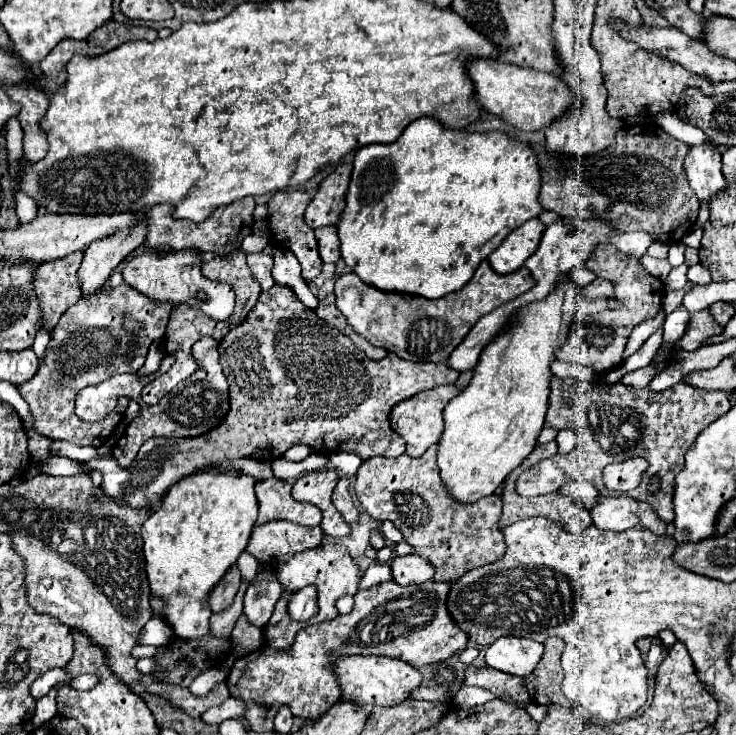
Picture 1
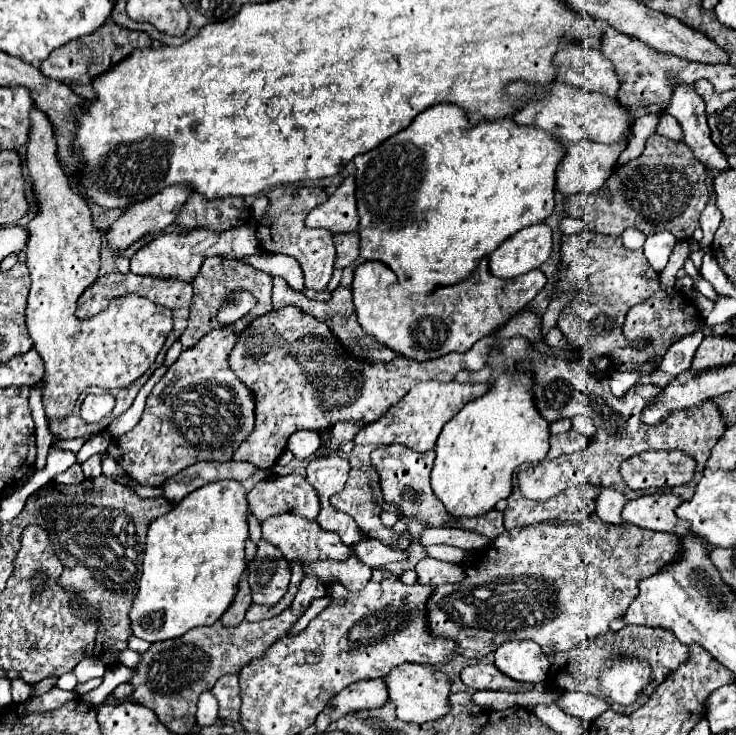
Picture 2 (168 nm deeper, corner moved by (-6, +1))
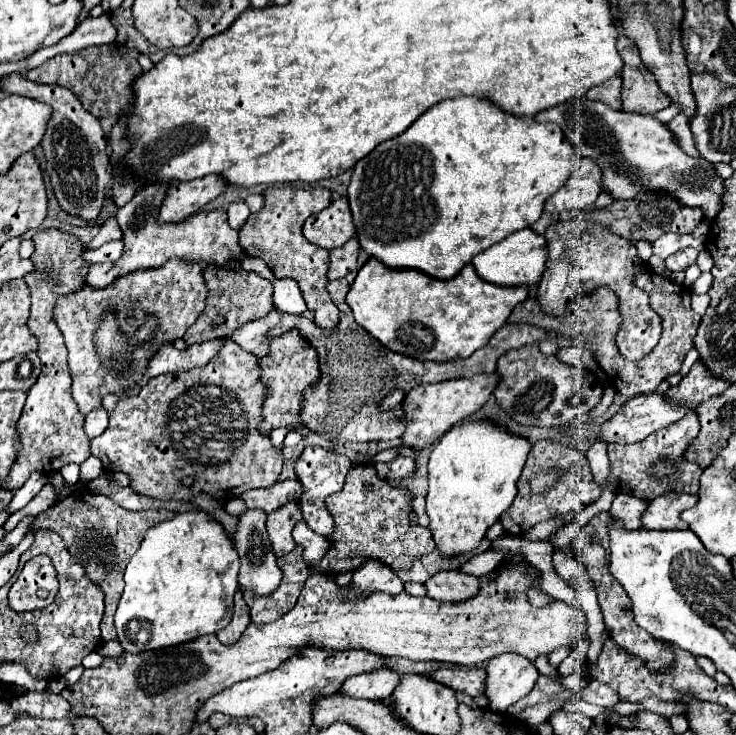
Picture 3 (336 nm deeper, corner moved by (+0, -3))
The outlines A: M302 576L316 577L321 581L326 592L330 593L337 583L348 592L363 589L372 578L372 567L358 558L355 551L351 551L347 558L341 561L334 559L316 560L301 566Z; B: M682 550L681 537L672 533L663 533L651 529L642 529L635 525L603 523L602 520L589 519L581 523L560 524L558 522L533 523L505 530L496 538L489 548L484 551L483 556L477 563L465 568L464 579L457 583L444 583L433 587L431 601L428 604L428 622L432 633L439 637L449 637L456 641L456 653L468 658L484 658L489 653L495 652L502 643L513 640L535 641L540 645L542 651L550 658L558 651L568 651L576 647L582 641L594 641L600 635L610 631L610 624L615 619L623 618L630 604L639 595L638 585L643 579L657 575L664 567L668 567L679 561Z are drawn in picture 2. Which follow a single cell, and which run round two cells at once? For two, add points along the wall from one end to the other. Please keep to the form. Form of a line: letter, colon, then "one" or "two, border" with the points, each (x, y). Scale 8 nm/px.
A: one
B: one

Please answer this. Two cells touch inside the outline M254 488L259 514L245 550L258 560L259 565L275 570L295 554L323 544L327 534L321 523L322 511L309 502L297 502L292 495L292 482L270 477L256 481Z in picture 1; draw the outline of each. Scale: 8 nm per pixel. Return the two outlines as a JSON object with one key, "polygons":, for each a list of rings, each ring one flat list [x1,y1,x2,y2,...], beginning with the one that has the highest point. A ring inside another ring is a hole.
{"polygons":[[[277,477,256,481,254,492,259,507,255,525,274,520,289,521,301,526,321,525,322,511,309,502,297,502,292,495,293,485]],[[274,520,260,526,255,525,245,550,258,560,259,565,275,570,283,562,289,562,295,554,323,544,325,537,327,534,322,524,311,527,289,521]]]}

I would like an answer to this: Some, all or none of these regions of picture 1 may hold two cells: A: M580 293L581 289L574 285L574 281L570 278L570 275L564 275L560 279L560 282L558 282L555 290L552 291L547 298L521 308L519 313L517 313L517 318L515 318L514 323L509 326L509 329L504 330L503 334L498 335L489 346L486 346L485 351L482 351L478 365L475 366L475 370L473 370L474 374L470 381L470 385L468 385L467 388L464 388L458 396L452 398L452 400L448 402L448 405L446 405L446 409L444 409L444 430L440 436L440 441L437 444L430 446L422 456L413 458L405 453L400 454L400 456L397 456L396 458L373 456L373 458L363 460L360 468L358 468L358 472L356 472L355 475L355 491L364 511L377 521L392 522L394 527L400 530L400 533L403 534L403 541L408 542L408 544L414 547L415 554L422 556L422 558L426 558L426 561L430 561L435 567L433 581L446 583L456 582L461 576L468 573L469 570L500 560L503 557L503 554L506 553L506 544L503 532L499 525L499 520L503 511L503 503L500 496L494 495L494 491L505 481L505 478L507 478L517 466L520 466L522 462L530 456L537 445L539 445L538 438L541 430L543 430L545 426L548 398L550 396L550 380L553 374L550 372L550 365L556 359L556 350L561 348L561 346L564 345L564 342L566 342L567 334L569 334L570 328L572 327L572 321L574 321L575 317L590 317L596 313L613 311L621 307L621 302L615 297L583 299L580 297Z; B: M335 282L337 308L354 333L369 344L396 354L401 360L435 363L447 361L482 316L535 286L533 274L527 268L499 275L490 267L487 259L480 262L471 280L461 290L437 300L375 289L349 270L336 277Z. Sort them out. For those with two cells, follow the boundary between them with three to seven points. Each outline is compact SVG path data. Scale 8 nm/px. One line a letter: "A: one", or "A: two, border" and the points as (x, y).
A: two, border (437, 444), (435, 463), (439, 478), (455, 501), (471, 503), (493, 495)
B: one

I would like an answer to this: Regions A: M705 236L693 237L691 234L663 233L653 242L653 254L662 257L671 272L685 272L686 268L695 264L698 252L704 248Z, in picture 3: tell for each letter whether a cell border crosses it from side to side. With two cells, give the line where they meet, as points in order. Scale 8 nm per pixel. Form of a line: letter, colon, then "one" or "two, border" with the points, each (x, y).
A: two, border (698, 251), (692, 246), (687, 246), (664, 259)

